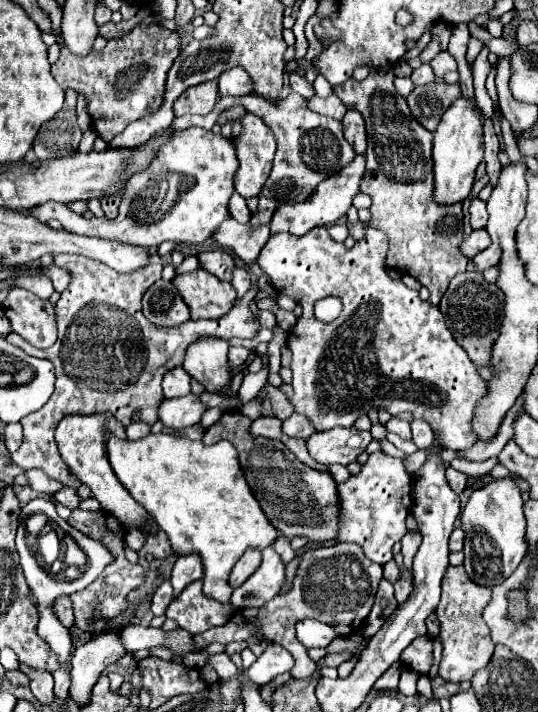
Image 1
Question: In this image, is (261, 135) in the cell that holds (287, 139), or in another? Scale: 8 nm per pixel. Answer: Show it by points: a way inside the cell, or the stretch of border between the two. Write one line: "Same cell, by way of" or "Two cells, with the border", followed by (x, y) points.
Two cells, with the border (246, 114), (260, 117), (272, 130), (272, 133), (274, 133), (277, 143), (272, 170), (258, 196)

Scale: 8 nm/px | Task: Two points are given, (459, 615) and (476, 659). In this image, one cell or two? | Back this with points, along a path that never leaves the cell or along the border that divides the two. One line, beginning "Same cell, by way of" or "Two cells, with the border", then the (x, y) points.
Same cell, by way of (466, 639)

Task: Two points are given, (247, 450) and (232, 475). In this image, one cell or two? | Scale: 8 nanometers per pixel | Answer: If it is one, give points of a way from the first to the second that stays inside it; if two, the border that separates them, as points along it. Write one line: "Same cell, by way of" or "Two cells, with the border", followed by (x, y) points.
Two cells, with the border (202, 441), (204, 445), (209, 446), (223, 440), (232, 443), (237, 449), (239, 462), (246, 481), (254, 492), (267, 518)

